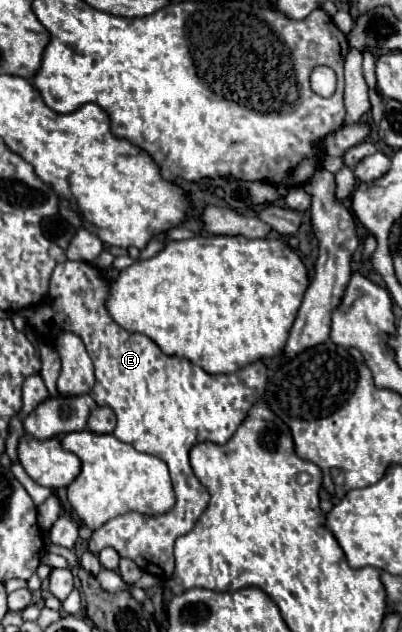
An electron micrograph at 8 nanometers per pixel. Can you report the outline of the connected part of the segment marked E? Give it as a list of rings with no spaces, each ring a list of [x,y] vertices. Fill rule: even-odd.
[[[61,262],[53,270],[45,302],[25,308],[23,316],[35,336],[45,342],[53,344],[63,330],[73,330],[81,336],[95,366],[91,396],[97,404],[109,404],[117,416],[113,436],[139,452],[159,456],[171,472],[177,502],[169,512],[159,516],[143,516],[137,512],[121,514],[93,532],[89,550],[99,554],[111,546],[121,558],[133,560],[143,572],[169,580],[175,568],[175,540],[193,528],[209,502],[207,488],[191,470],[189,452],[199,442],[225,444],[233,436],[253,404],[263,398],[267,366],[263,360],[255,360],[231,374],[207,374],[185,358],[167,356],[151,338],[129,334],[113,322],[103,306],[107,286],[101,270],[89,262]]]

